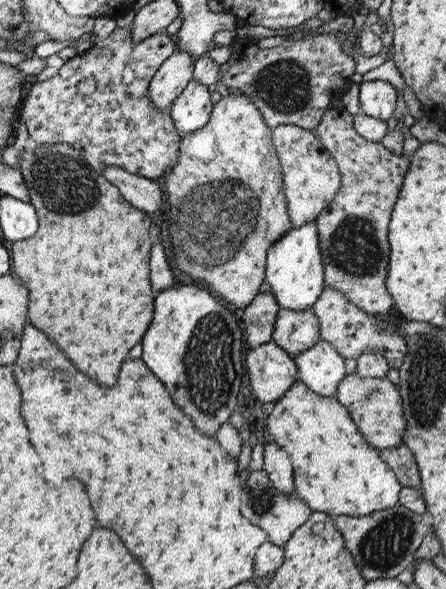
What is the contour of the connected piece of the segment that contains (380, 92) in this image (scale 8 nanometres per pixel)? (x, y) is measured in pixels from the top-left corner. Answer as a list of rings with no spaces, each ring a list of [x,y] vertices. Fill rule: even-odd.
[[[361,81],[358,99],[362,114],[386,121],[394,111],[396,92],[394,87],[386,81]]]

